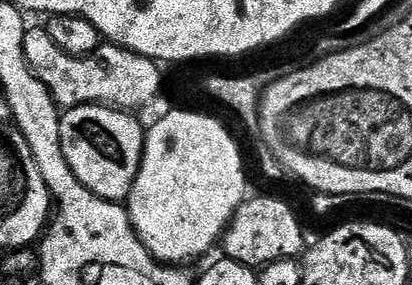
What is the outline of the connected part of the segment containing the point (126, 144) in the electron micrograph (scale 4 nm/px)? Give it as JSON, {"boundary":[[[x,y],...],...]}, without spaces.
{"boundary":[[[100,103],[71,107],[61,116],[61,152],[71,165],[71,173],[88,191],[101,199],[125,201],[141,168],[145,132],[146,128],[130,112],[102,107]]]}

